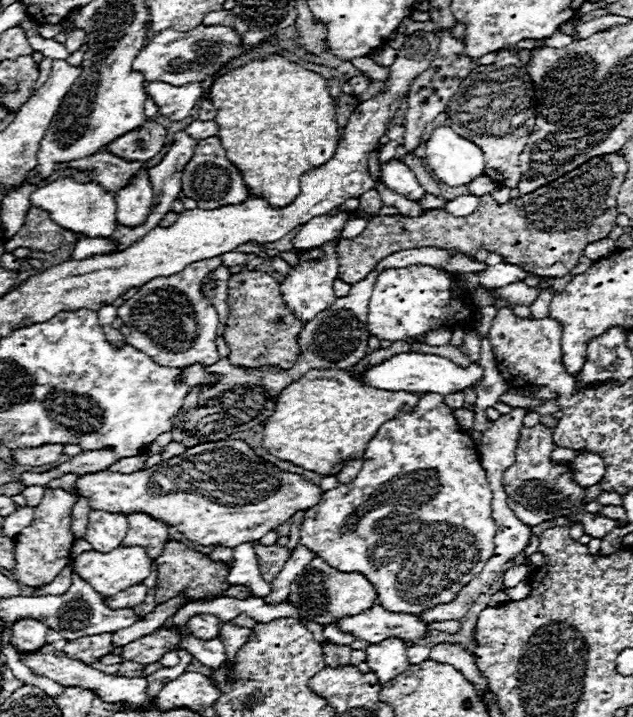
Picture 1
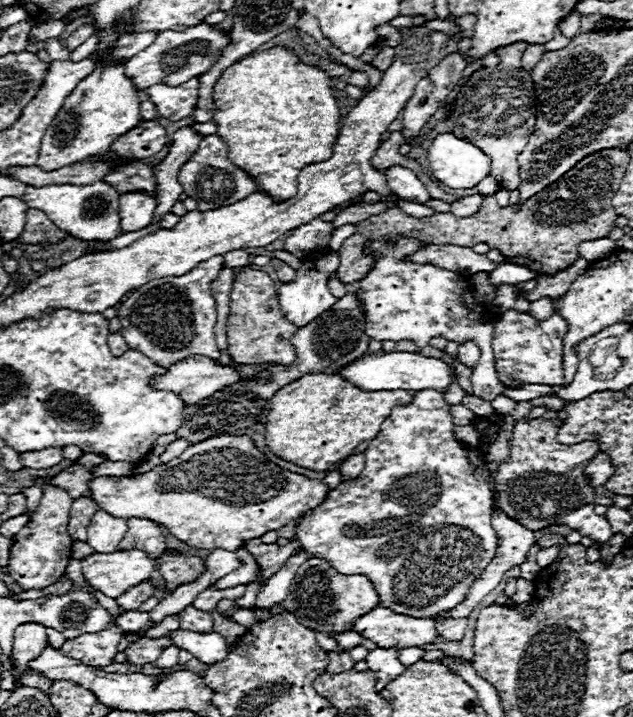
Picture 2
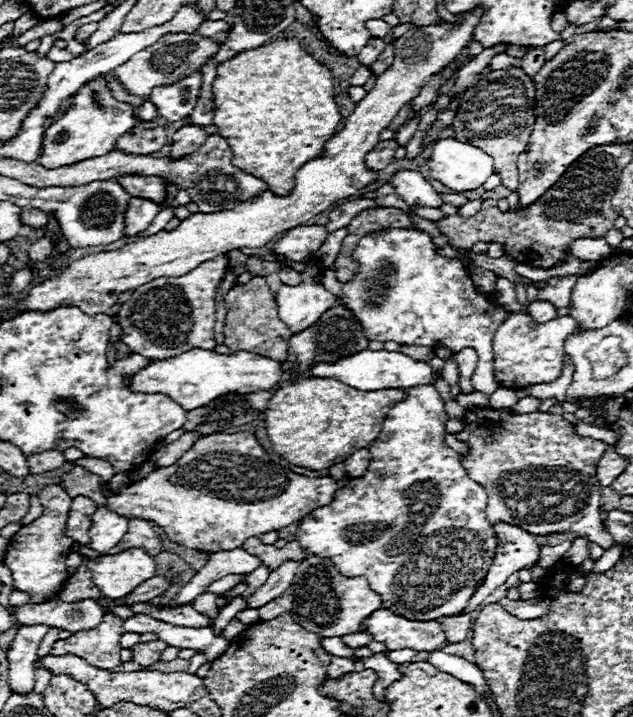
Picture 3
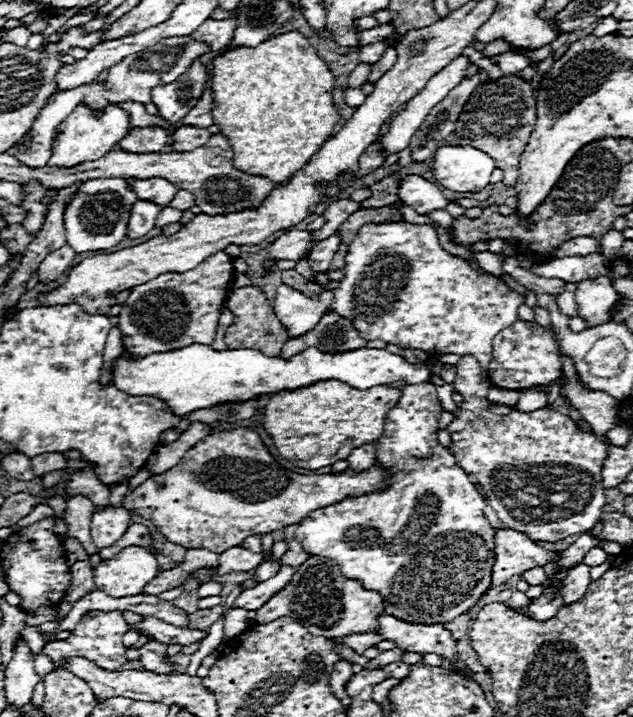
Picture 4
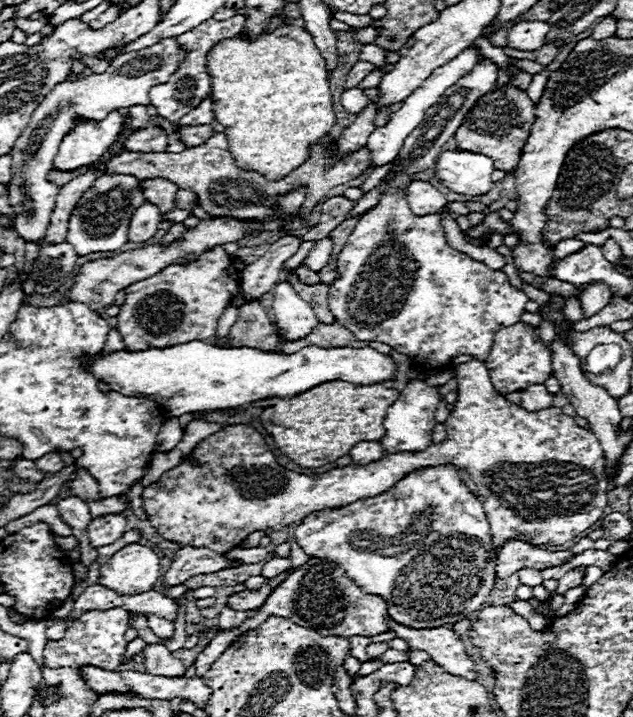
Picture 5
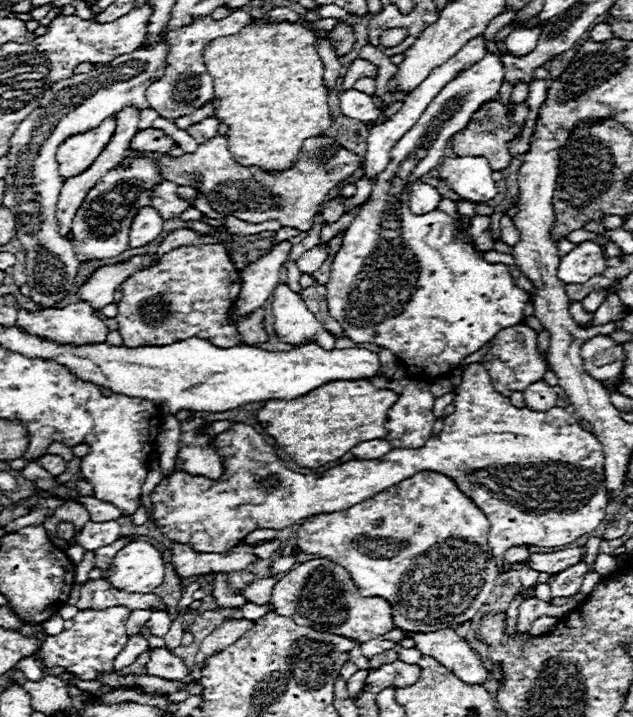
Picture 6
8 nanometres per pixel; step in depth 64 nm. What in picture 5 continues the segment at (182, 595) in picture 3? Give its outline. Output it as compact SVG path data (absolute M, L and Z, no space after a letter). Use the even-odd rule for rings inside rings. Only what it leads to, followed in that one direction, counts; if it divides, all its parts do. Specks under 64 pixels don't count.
M264 546L246 548L246 550L234 548L234 550L226 552L226 558L236 558L242 564L254 564L254 562L260 562L260 560L268 560L270 558L270 548L264 548Z

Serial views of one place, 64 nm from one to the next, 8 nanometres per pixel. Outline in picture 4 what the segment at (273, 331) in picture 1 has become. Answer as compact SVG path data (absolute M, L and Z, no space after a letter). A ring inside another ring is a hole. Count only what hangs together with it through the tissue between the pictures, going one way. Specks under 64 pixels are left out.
M246 286L246 288L232 290L228 294L226 308L230 308L234 312L234 322L226 330L226 346L230 350L254 348L254 350L260 350L260 352L264 352L268 356L280 356L284 342L288 340L288 334L286 334L286 328L282 328L280 320L276 318L276 314L274 314L272 306L268 304L266 296L260 292L260 288ZM266 306L268 306L268 314L262 314L266 310Z

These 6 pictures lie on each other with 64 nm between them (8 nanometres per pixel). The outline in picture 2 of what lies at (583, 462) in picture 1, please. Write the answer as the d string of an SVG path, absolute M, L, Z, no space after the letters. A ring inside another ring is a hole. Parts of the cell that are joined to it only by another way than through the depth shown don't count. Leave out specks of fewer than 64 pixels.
M600 452L600 454L598 454L596 458L592 458L592 462L588 464L586 474L588 474L588 478L592 480L594 486L606 484L606 480L610 480L610 476L614 474L614 464L612 464L610 456L604 454L604 452Z

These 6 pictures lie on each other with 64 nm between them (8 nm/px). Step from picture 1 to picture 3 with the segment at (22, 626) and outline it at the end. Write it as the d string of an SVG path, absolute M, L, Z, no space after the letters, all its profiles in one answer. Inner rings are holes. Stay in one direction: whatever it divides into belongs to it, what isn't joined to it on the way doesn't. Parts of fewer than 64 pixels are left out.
M22 626L16 634L10 650L10 692L12 694L26 694L34 690L34 662L38 660L36 650L42 636L48 632L48 626Z

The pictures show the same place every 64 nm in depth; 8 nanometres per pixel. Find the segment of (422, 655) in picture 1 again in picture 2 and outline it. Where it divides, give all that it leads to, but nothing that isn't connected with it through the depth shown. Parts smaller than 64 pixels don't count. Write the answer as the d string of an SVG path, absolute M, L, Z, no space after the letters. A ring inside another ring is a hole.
M406 648L406 650L402 650L402 652L400 652L400 660L402 660L402 664L410 666L410 664L418 662L422 654L424 654L424 650L422 650L422 648L418 648L418 650L414 650L414 648Z

